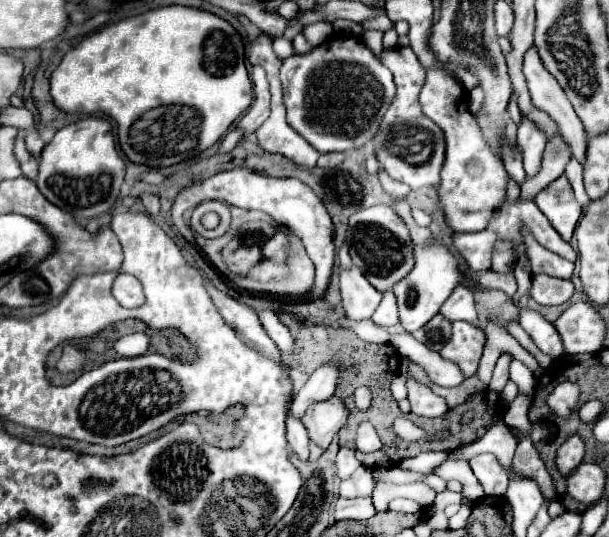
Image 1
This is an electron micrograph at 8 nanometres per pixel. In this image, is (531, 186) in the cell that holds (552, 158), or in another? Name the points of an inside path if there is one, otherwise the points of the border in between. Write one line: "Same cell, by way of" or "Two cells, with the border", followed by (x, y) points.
Same cell, by way of (534, 184)

